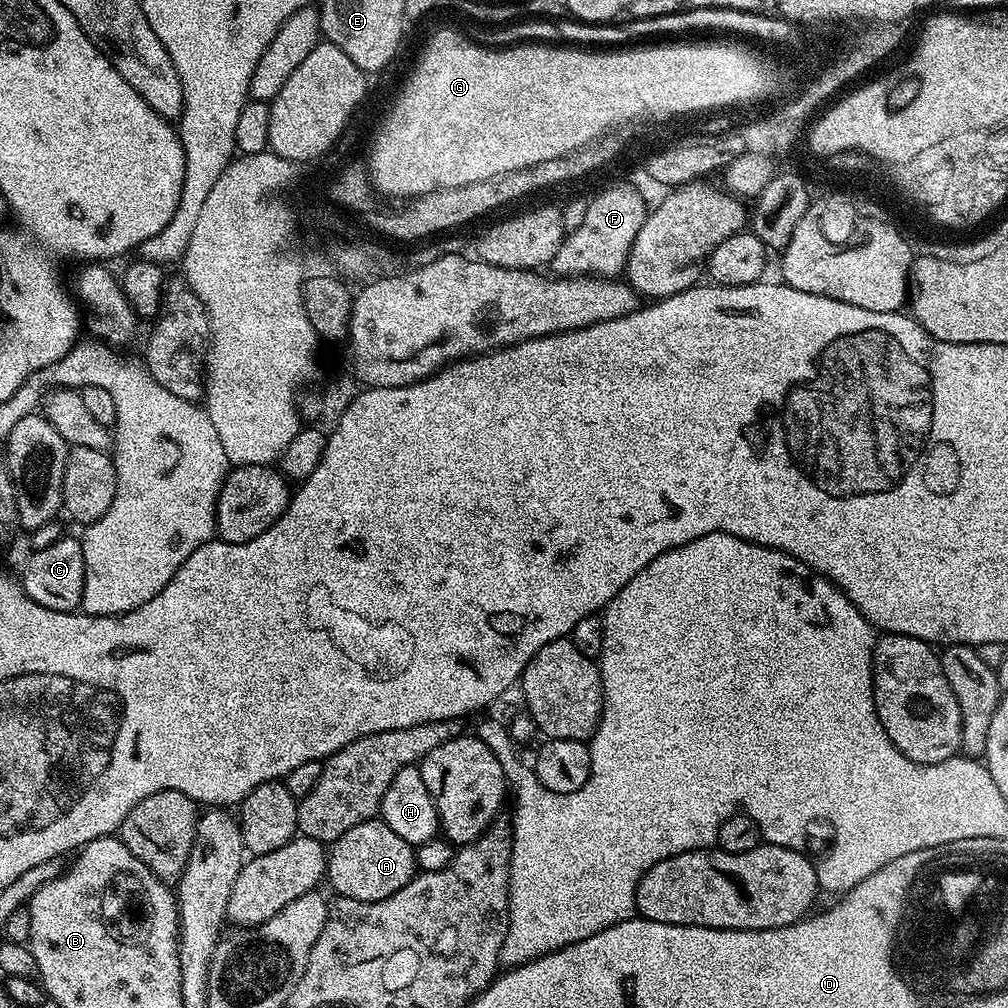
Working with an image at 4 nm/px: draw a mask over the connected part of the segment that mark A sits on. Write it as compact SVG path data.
M373 818L346 830L338 839L331 841L326 869L326 884L336 891L337 897L345 896L358 902L378 902L390 898L406 882L417 875L416 849L398 838L384 821Z

